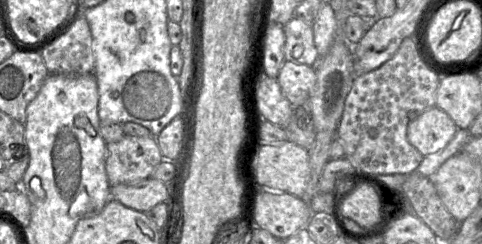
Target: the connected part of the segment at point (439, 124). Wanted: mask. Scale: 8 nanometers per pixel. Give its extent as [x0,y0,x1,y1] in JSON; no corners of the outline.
[407,106,457,156]

